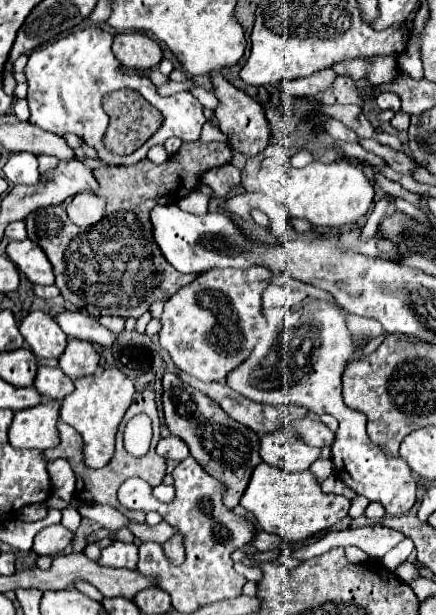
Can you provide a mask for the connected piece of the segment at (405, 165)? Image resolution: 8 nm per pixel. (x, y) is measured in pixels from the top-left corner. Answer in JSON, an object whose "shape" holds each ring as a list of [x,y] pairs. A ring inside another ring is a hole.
{"shape":[[[359,138],[357,142],[359,142],[359,146],[363,146],[367,152],[373,152],[373,154],[377,154],[379,158],[383,158],[383,160],[385,160],[393,170],[397,170],[397,172],[411,174],[413,168],[417,166],[407,154],[397,152],[397,150],[393,150],[393,148],[385,146],[385,144],[381,144],[381,142],[377,142],[377,140],[371,140],[371,138]]]}

